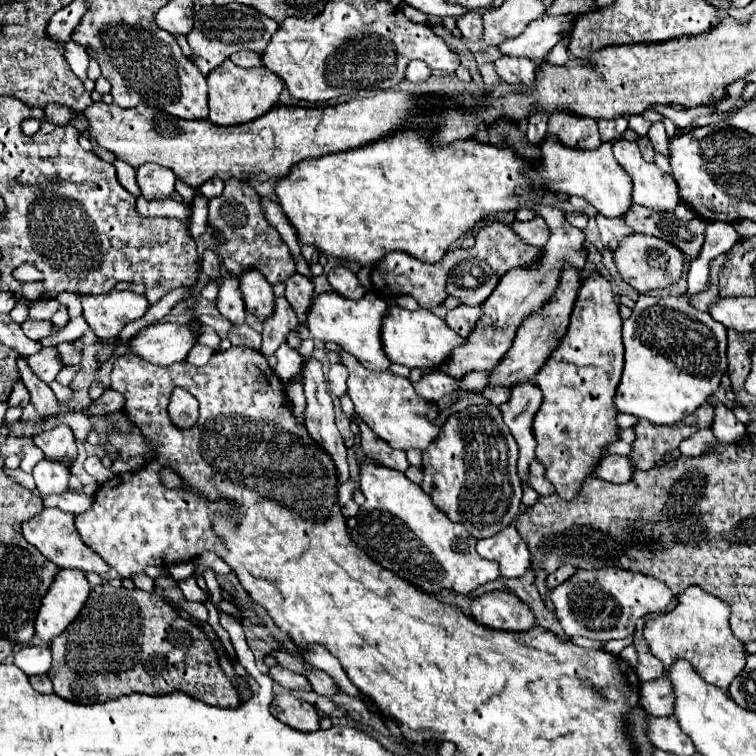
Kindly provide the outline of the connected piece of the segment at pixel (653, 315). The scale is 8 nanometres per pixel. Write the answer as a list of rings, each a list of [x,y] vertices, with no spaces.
[[[709,222],[705,232],[705,246],[701,248],[699,258],[691,260],[689,268],[689,292],[685,296],[667,296],[667,298],[655,298],[641,294],[635,302],[633,314],[629,320],[623,322],[623,344],[625,344],[625,368],[623,376],[617,388],[615,404],[619,412],[633,414],[637,418],[645,418],[649,422],[657,424],[673,424],[683,420],[687,414],[695,412],[701,404],[707,402],[707,398],[719,388],[719,382],[727,370],[727,328],[719,322],[713,322],[713,318],[707,312],[701,312],[693,306],[689,306],[689,296],[697,294],[707,286],[707,264],[709,260],[717,258],[719,254],[725,254],[733,248],[733,244],[739,240],[739,234],[735,232],[733,224],[729,222]]]

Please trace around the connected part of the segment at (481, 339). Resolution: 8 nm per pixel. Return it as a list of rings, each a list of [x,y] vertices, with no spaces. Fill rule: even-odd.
[[[535,202],[531,206],[531,210],[547,222],[549,232],[551,232],[549,242],[541,248],[541,254],[539,254],[541,260],[529,268],[527,266],[511,268],[507,274],[501,276],[499,286],[483,304],[483,318],[477,324],[477,330],[473,330],[473,334],[467,336],[467,344],[459,346],[453,352],[453,358],[441,368],[443,372],[447,372],[453,378],[461,378],[461,374],[465,374],[465,370],[491,372],[503,360],[507,350],[511,348],[515,332],[519,328],[519,322],[523,322],[523,318],[527,314],[531,314],[533,310],[541,308],[545,304],[545,298],[551,298],[551,294],[557,286],[561,266],[571,264],[571,266],[577,266],[579,270],[585,266],[585,252],[581,248],[585,234],[579,228],[573,228],[569,222],[565,222],[563,210],[559,210],[557,206],[543,204],[543,202]]]

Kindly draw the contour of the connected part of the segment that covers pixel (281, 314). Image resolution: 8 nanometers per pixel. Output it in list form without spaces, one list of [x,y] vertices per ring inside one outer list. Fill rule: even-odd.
[[[277,298],[277,312],[269,322],[263,324],[263,346],[265,356],[275,354],[275,350],[285,342],[287,334],[297,328],[297,316],[285,298]]]

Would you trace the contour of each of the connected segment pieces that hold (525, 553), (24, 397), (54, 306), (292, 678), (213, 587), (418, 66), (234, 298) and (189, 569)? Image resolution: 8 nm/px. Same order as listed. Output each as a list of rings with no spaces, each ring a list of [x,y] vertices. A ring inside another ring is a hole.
[[[507,526],[491,538],[477,542],[477,552],[487,560],[497,560],[501,576],[517,578],[531,566],[531,554],[525,540],[517,534],[515,526]]]
[[[21,380],[15,382],[11,398],[9,398],[9,406],[27,406],[29,404],[29,392],[25,388],[25,384]]]
[[[37,300],[31,304],[31,318],[35,320],[47,320],[59,310],[57,300]]]
[[[271,668],[269,670],[271,674],[271,678],[277,682],[277,684],[281,684],[283,688],[287,688],[287,690],[295,690],[295,692],[301,692],[301,690],[311,690],[311,684],[307,682],[307,678],[303,678],[301,674],[295,674],[295,672],[291,672],[291,670],[285,670],[285,668]]]
[[[207,568],[203,573],[203,577],[206,581],[210,593],[210,600],[212,601],[212,603],[216,605],[219,602],[223,601],[223,597],[221,596],[221,589],[216,580],[214,571],[210,568]]]
[[[413,60],[413,62],[409,62],[409,66],[407,66],[405,78],[407,78],[409,82],[423,82],[423,80],[429,78],[429,74],[431,74],[431,70],[429,70],[429,66],[425,66],[425,62]]]
[[[225,274],[221,278],[219,286],[219,296],[217,296],[217,308],[219,312],[229,318],[233,324],[243,324],[245,322],[245,302],[243,294],[239,290],[239,278],[233,274]]]
[[[185,562],[185,564],[175,564],[175,566],[171,566],[169,568],[169,574],[171,574],[171,578],[173,580],[183,580],[183,578],[187,578],[187,576],[191,576],[193,574],[193,562]]]

